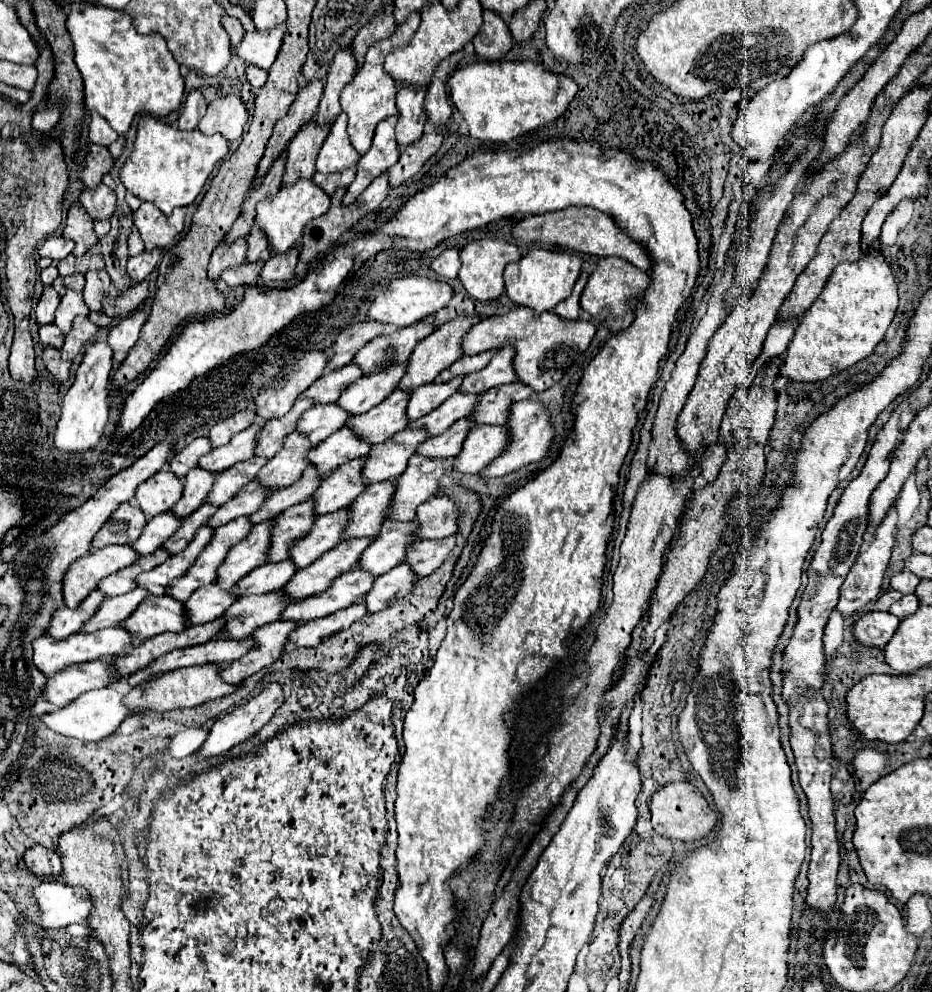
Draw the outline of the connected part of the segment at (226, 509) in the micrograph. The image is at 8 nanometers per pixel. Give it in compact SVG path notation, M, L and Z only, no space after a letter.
M249 481L247 485L241 487L241 491L237 493L237 497L233 497L225 505L221 505L217 509L217 513L213 513L213 517L209 517L207 525L215 529L219 525L225 525L225 523L241 517L241 515L249 517L265 501L265 495L269 495L267 489L263 489L257 481Z

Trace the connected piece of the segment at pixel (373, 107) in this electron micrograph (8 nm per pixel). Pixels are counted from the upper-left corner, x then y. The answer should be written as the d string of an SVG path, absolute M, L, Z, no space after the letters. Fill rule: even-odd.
M411 13L407 21L403 21L401 25L397 25L395 33L389 35L385 41L377 41L369 47L367 55L365 55L365 61L361 65L361 69L357 69L353 81L349 81L349 85L345 85L345 89L341 91L341 107L343 111L349 115L349 137L351 137L351 143L353 147L357 149L359 155L363 155L369 147L371 147L371 141L373 141L373 131L377 127L379 121L391 117L391 115L397 115L397 107L395 107L395 93L397 93L397 87L395 87L395 81L393 77L389 77L389 73L385 73L383 69L383 61L385 61L385 55L391 53L391 49L395 47L403 47L411 41L415 29L419 27L419 13Z

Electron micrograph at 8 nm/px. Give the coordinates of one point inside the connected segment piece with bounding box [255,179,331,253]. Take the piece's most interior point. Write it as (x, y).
(282, 216)

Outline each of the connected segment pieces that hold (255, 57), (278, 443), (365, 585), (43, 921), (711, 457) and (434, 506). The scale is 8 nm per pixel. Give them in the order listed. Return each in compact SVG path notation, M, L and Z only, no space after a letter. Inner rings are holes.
M277 25L267 31L251 31L245 33L241 43L237 45L237 55L259 69L269 69L277 57L277 51L281 47L285 35L285 25Z
M297 399L293 403L293 409L289 409L289 413L285 413L285 417L265 421L265 425L261 429L261 437L257 437L257 453L255 453L255 457L265 457L265 459L273 457L283 447L283 437L289 435L291 431L295 431L297 419L309 407L313 407L313 401Z
M351 569L341 577L337 577L327 591L315 597L305 597L289 605L289 609L285 609L281 619L307 623L319 617L327 617L329 613L345 609L345 605L349 607L357 601L363 601L363 595L373 587L373 581L375 577L371 573L365 573L361 569Z
M53 881L35 885L33 897L39 907L37 927L41 929L59 929L71 923L85 923L93 909L93 903L83 887L67 887Z
M711 445L705 453L705 457L701 459L703 479L707 479L711 483L717 477L717 471L723 461L725 461L725 445Z
M431 497L417 509L417 539L443 539L457 531L457 507L447 497Z

